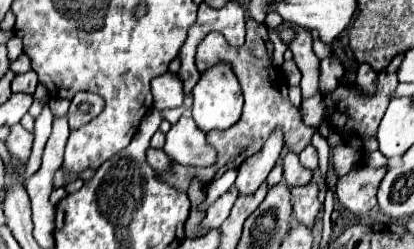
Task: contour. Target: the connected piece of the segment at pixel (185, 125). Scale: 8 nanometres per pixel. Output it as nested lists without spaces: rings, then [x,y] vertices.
[[[180,117],[166,133],[166,155],[178,165],[212,167],[216,163],[216,149],[206,141],[206,133],[196,127],[190,117]]]

